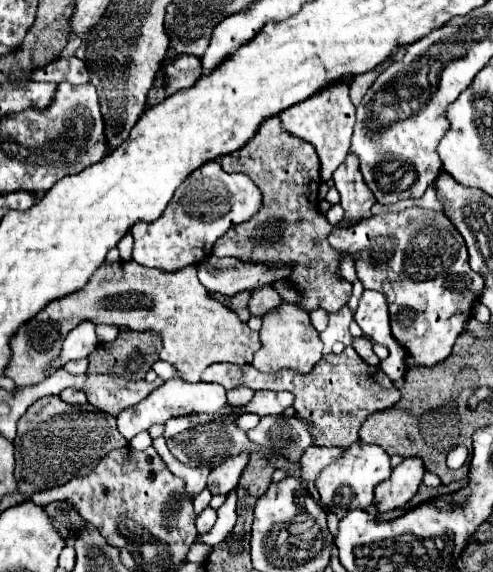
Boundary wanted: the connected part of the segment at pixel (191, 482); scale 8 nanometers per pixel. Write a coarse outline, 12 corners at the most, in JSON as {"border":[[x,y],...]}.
{"border":[[162,436],[156,452],[184,480],[184,496],[194,498],[206,488],[208,466],[190,468],[170,454]]}

